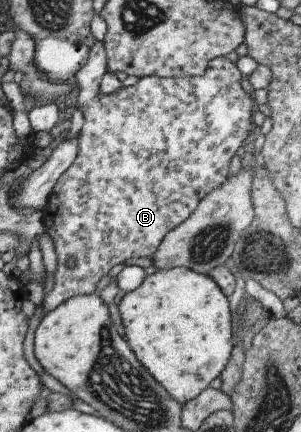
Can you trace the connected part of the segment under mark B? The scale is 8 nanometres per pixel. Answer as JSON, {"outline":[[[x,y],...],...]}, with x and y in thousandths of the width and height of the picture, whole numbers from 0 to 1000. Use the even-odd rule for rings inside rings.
{"outline":[[[322,95],[306,111],[306,127],[296,144],[252,174],[262,197],[262,218],[252,250],[262,250],[279,269],[279,287],[259,310],[262,361],[243,375],[243,384],[196,412],[183,428],[179,444],[163,461],[156,481],[143,488],[150,505],[143,514],[159,528],[156,539],[179,563],[189,583],[189,611],[179,644],[179,664],[146,690],[150,722],[183,718],[199,704],[246,685],[282,685],[322,676],[329,653],[369,634],[369,625],[422,602],[449,597],[502,595],[515,590],[542,553],[578,528],[628,509],[628,500],[661,481],[668,463],[701,449],[708,440],[728,440],[761,407],[767,370],[787,356],[801,356],[804,333],[821,326],[821,315],[844,296],[837,278],[854,236],[841,222],[821,218],[821,208],[801,199],[797,183],[807,178],[794,157],[781,150],[777,132],[728,132],[704,141],[674,176],[621,176],[621,181],[555,181],[532,176],[478,176],[455,192],[432,201],[405,201],[382,218],[336,218],[336,185],[359,164],[359,125],[346,95]],[[229,602],[249,602],[249,616],[229,616]]]}

